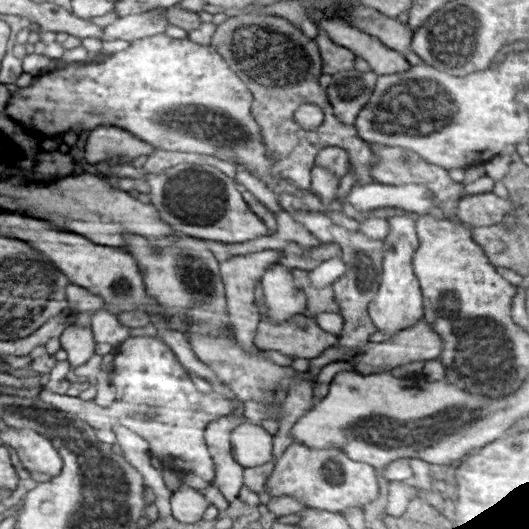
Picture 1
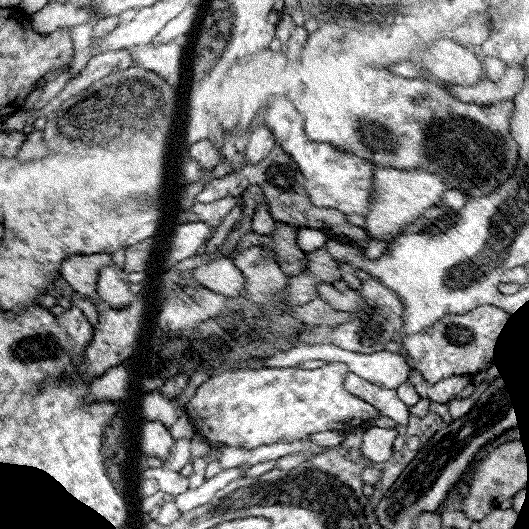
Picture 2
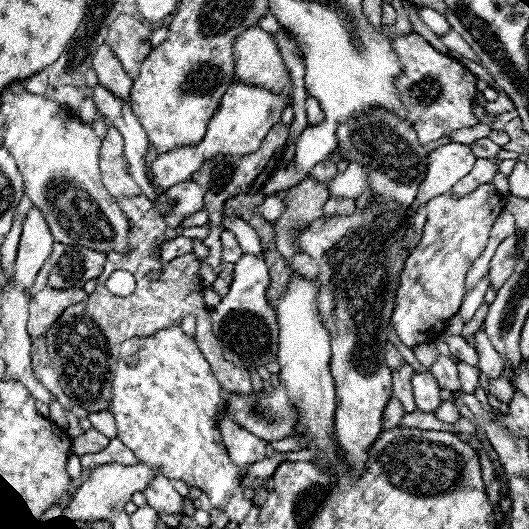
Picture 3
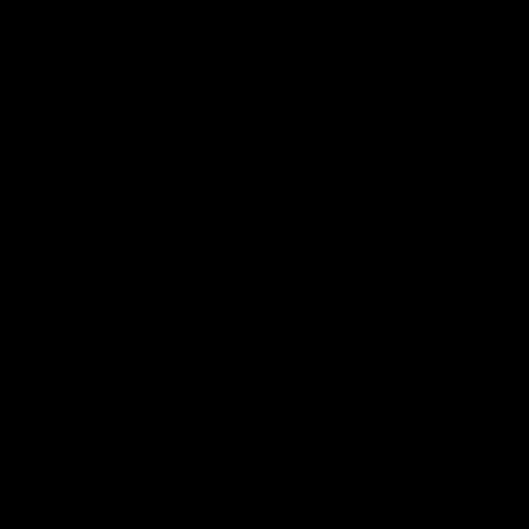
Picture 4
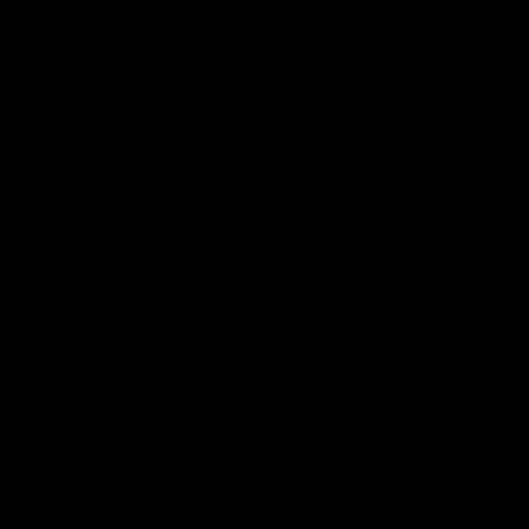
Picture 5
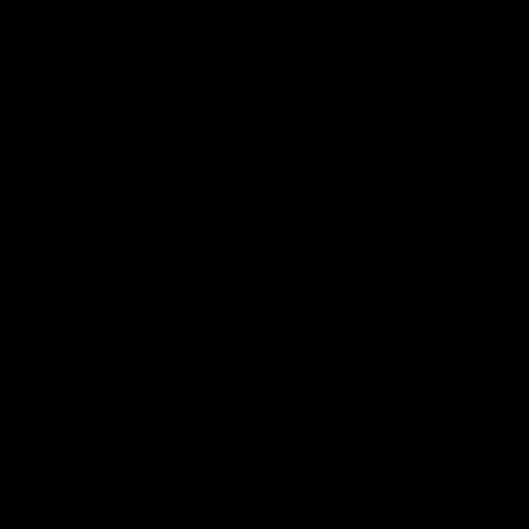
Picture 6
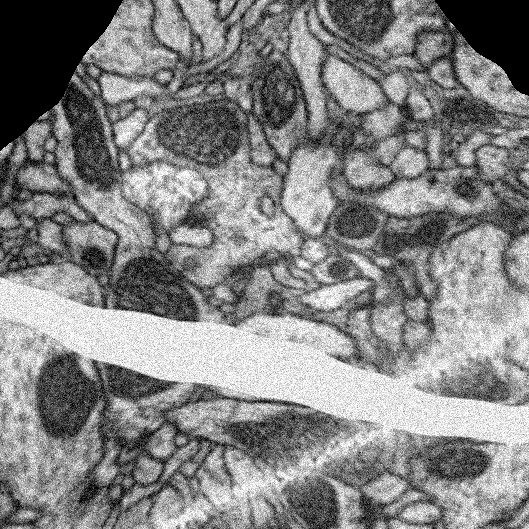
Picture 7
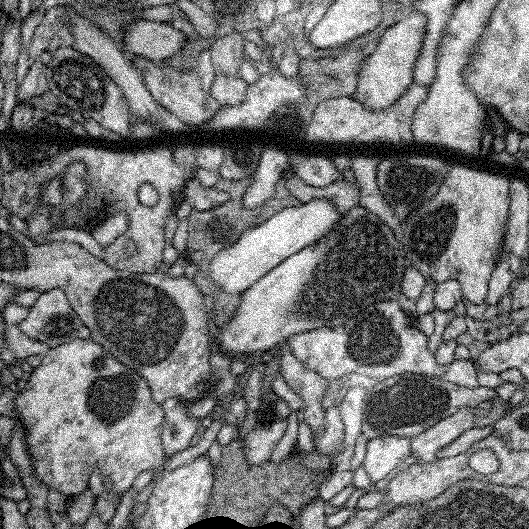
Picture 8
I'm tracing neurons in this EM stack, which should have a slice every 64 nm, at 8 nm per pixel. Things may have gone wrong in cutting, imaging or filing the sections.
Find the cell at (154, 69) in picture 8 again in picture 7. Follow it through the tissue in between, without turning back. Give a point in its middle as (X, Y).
(364, 175)

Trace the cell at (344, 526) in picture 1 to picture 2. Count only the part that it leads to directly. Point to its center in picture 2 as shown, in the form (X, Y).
(492, 373)

